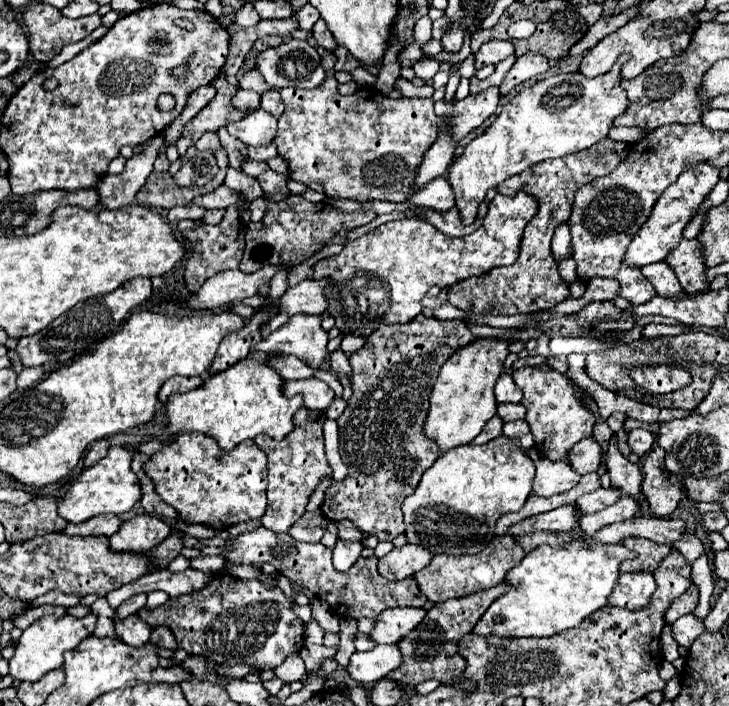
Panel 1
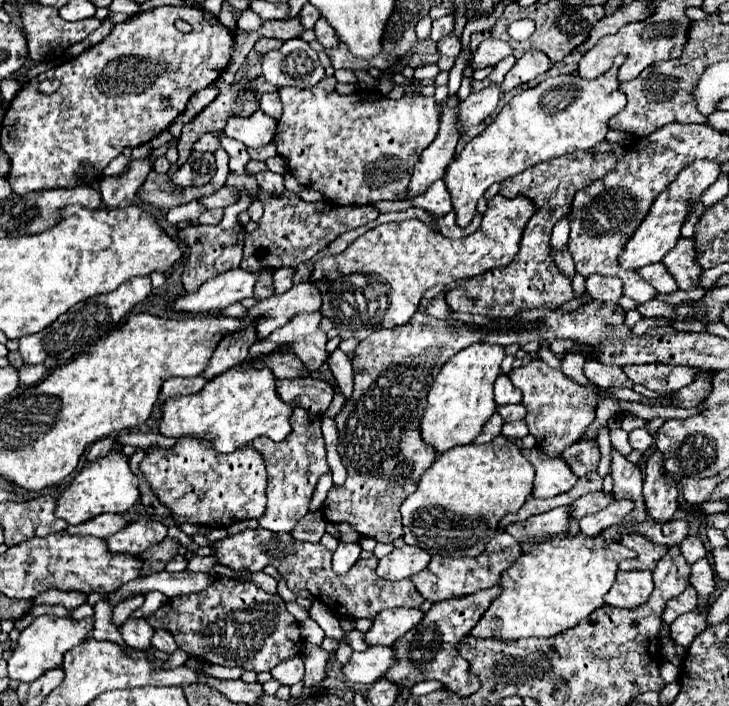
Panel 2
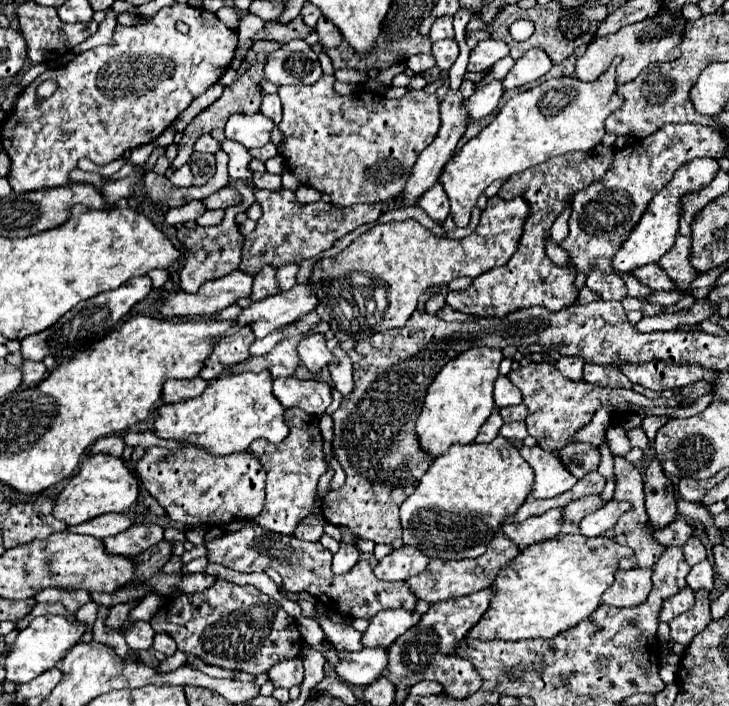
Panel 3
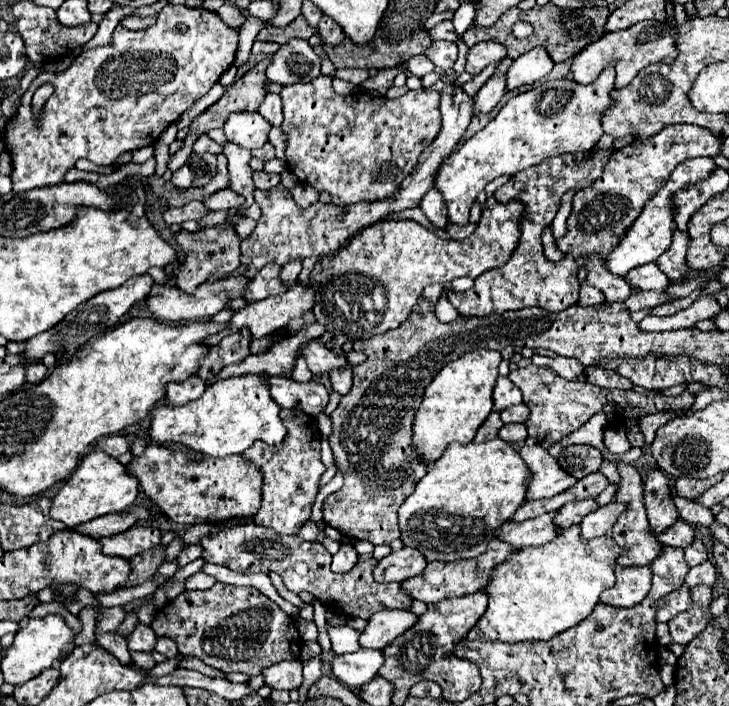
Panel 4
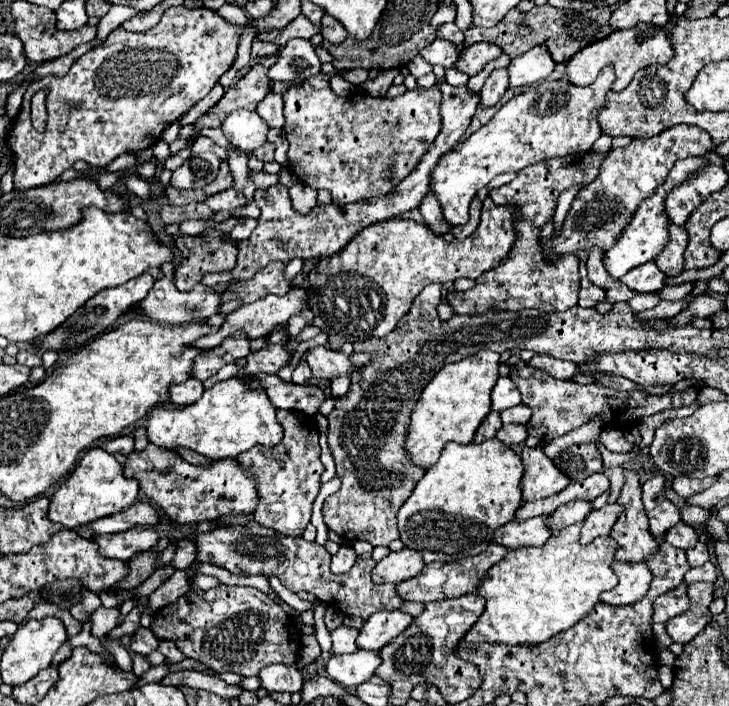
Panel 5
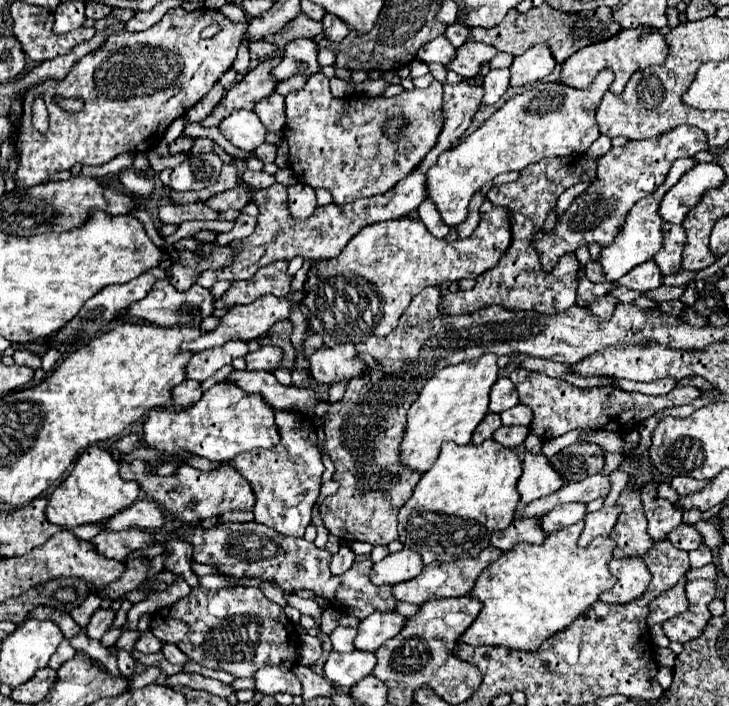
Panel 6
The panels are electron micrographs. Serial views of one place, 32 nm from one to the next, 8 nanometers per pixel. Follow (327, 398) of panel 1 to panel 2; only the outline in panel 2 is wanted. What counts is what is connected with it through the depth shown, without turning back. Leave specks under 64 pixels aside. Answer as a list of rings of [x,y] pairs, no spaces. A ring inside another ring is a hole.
[[[314,378],[278,380],[276,390],[286,404],[292,404],[292,400],[296,400],[296,406],[312,414],[324,414],[334,396],[334,390],[328,382]]]

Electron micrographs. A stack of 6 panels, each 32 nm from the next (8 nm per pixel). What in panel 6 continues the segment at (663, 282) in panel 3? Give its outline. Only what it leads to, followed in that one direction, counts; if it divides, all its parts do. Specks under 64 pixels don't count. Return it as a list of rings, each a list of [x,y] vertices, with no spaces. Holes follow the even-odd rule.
[[[648,260],[636,268],[632,268],[632,272],[624,274],[618,282],[630,290],[638,290],[638,292],[648,292],[648,290],[654,290],[660,286],[660,278],[662,278],[662,272],[660,268],[656,266],[654,260]]]

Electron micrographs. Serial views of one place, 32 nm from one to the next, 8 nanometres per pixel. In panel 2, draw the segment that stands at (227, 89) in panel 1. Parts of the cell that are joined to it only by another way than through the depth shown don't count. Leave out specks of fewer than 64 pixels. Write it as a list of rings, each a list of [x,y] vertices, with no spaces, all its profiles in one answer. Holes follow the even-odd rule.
[[[260,64],[252,66],[240,80],[236,80],[234,84],[224,84],[218,82],[220,86],[220,96],[208,104],[192,122],[188,122],[182,130],[182,136],[178,140],[178,162],[174,162],[176,166],[182,166],[188,160],[190,148],[194,146],[194,142],[206,134],[206,132],[216,132],[216,130],[224,130],[226,122],[230,116],[248,116],[250,112],[258,110],[258,102],[250,102],[250,100],[242,100],[240,96],[244,94],[248,82],[252,82],[254,78],[262,76],[262,68]]]

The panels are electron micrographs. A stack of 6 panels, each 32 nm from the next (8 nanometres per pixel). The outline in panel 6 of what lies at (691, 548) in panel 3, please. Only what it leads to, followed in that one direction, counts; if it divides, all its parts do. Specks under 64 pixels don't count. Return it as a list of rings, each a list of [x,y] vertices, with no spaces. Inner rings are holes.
[[[700,546],[698,550],[690,552],[690,564],[692,568],[702,568],[706,564],[712,564],[712,552],[706,546]]]

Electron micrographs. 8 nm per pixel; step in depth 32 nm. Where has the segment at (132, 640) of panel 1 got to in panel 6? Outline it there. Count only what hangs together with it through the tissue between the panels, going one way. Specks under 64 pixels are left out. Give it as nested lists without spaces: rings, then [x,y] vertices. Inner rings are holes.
[[[150,630],[140,634],[140,640],[136,642],[136,650],[140,650],[142,654],[152,654],[152,652],[160,652],[164,644],[160,640],[156,640],[156,636],[152,636]]]

